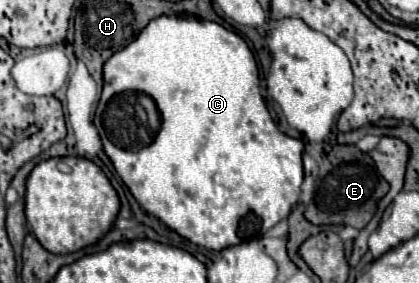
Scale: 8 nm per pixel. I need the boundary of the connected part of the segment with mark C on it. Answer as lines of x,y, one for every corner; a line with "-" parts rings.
158,16
146,24
146,30
138,34
126,48
114,52
104,62
104,90
96,108
96,120
94,126
98,128
100,140
104,144
104,152
112,160
118,176
128,186
136,202
152,216
160,218
168,228
176,230
182,238
208,248
208,250
224,250
226,246
236,246
238,242
258,240
262,238
272,226
276,226
280,220
288,218
292,206
300,198
300,184
302,184
302,150
304,142
298,138
290,138
272,120
266,102
262,98
261,80
258,78
258,66
256,60
244,42
242,36
226,30
224,26
200,20
194,16

